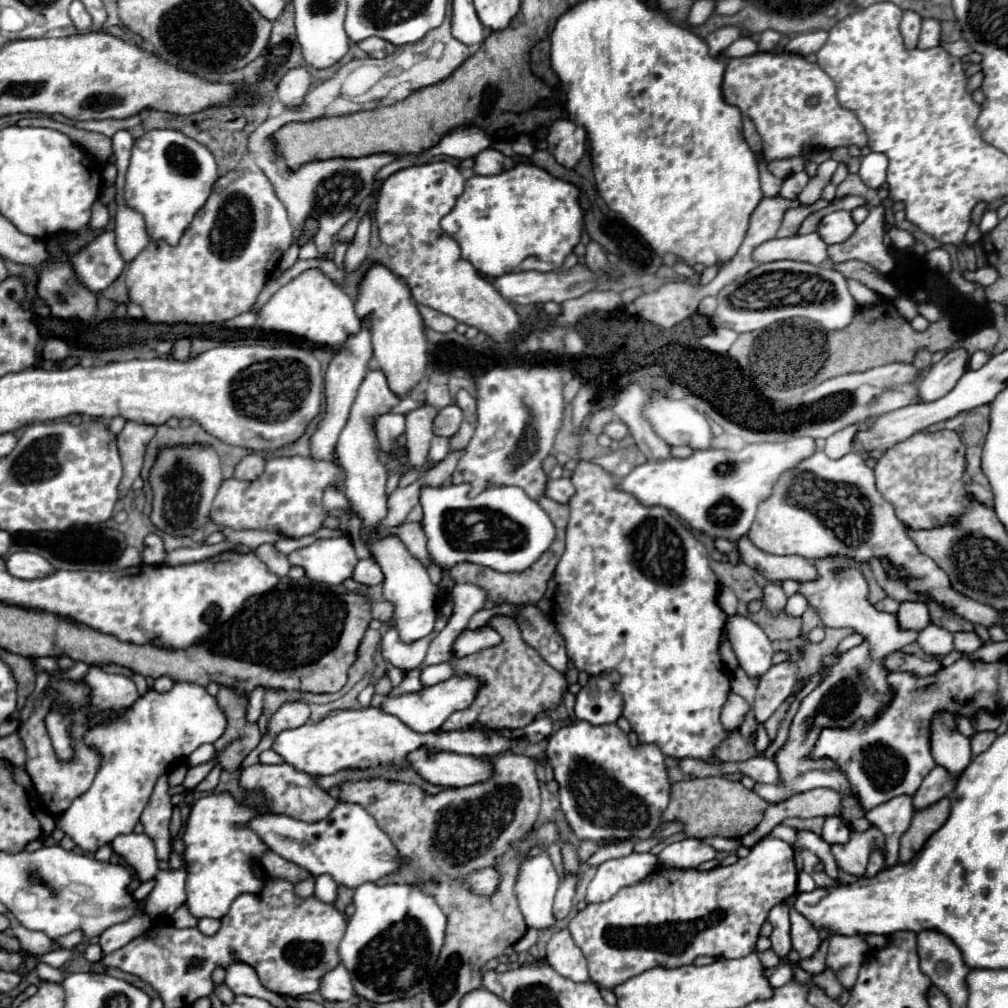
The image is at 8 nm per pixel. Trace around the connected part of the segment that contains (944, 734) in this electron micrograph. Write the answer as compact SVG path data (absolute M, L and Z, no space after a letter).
M947 711L935 713L931 721L931 755L951 775L961 775L971 763L971 741L957 731L955 715Z

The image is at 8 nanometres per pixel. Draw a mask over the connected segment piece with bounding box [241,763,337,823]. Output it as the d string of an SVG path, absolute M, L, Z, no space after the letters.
M257 763L249 769L243 769L241 785L249 791L251 789L265 791L267 803L273 813L283 813L283 815L289 815L289 817L305 821L305 823L315 823L315 821L325 819L325 815L329 815L329 811L333 811L333 807L337 805L337 799L333 799L329 793L325 793L321 787L317 787L317 783L313 781L311 775L305 775L303 771L289 767L287 763L283 763L283 765Z

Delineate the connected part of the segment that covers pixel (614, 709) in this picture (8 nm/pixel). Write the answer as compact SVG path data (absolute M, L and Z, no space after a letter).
M603 673L589 677L587 685L581 687L575 701L575 717L591 725L615 723L623 709L623 699L615 685L619 683L617 673Z

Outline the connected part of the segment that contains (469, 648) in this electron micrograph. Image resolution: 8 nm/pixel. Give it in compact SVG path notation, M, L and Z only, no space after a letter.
M483 625L477 629L467 627L463 633L457 635L451 653L453 653L453 659L461 659L461 657L467 657L473 653L481 653L499 643L501 643L501 635L489 625Z

